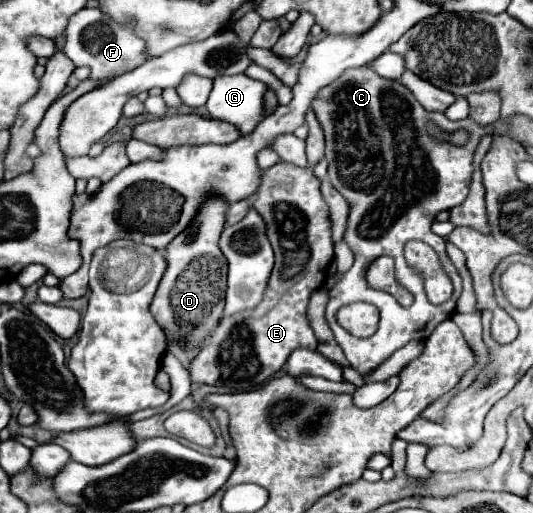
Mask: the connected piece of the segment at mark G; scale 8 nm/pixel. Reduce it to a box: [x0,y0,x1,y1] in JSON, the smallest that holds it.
[205,75,267,135]

